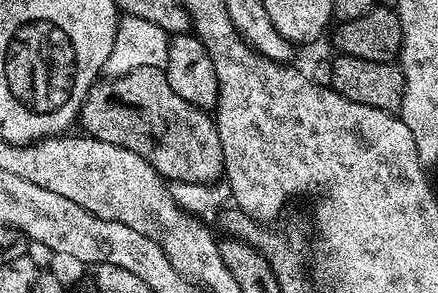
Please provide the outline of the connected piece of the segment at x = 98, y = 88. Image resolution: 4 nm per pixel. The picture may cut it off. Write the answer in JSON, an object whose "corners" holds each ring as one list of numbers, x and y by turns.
{"corners":[[153,66,134,68,129,74,114,77,110,82,95,83,91,87,87,100,83,103,78,123,83,124,82,131,88,136,93,136,101,142,120,144,122,148,133,150,133,154,145,158,145,162,149,162,149,166,153,166,167,182,184,179,187,174,184,168,207,171,209,160,214,154,216,157,219,148,219,131,212,113,185,102,185,98,181,98,181,94,177,94,169,86,166,71]]}

